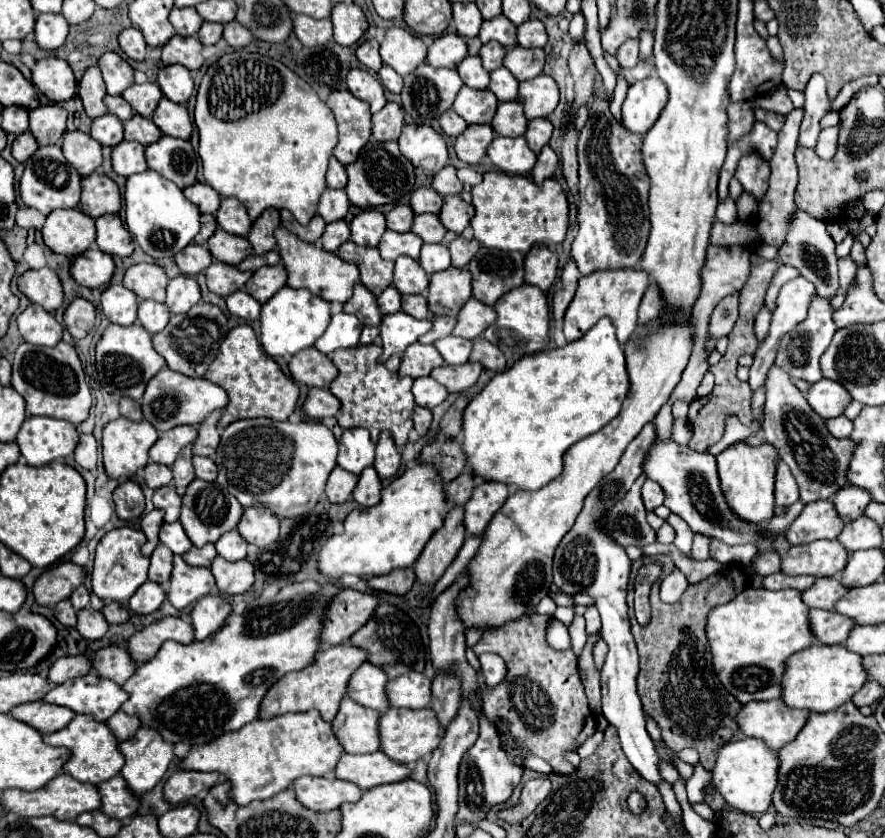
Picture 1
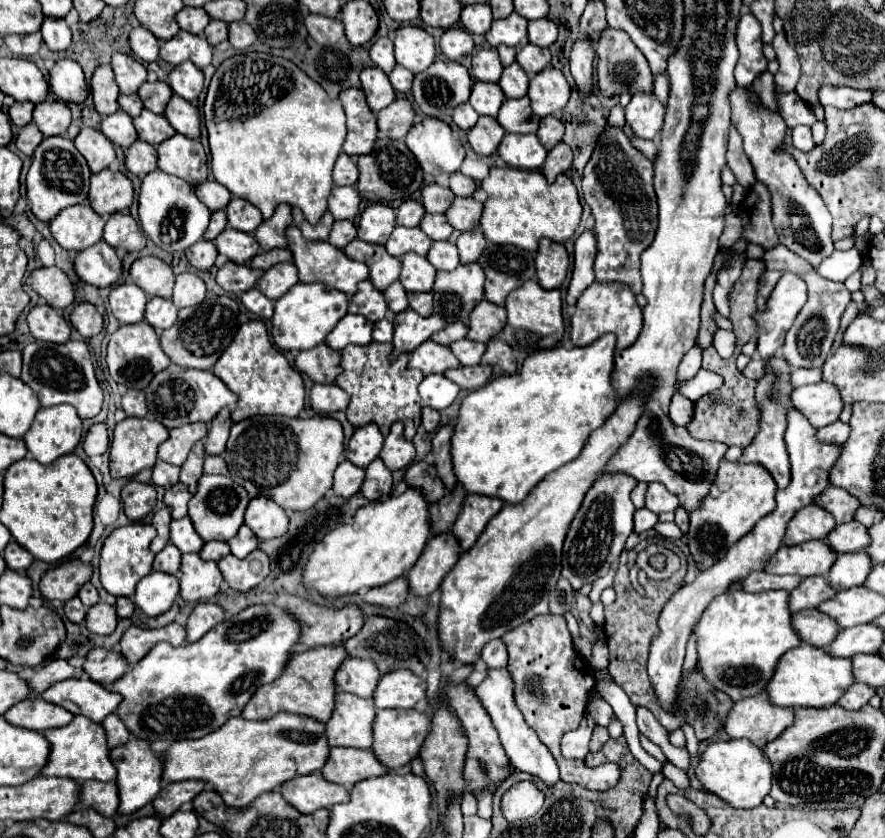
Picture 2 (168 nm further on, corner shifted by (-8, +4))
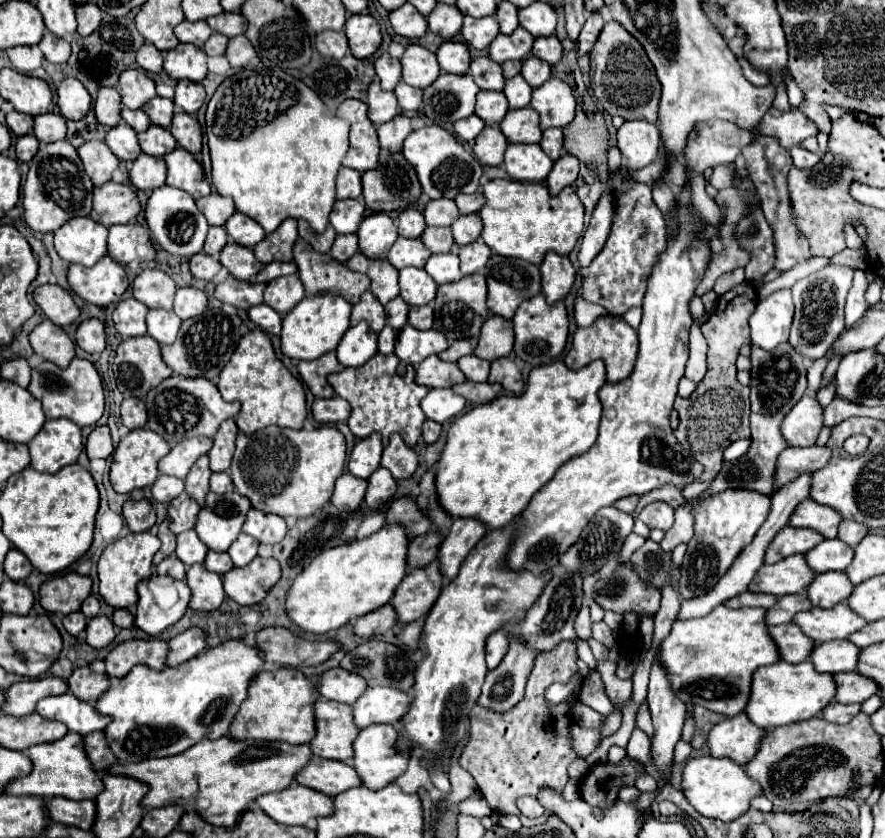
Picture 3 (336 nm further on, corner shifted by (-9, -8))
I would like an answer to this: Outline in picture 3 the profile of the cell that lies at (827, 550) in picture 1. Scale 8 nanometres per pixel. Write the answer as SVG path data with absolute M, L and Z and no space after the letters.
M790 555L778 563L762 565L750 583L750 591L756 593L802 593L810 581L816 579L816 571L810 569L804 555Z

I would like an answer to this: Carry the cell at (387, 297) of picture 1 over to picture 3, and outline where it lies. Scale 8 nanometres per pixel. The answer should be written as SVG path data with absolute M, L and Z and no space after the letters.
M400 295L386 305L386 313L388 313L388 325L392 325L394 329L402 329L402 325L406 325L408 321L408 305Z

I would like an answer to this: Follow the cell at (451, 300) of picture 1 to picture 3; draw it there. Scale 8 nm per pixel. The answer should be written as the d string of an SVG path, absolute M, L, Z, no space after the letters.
M480 273L466 275L456 283L446 283L438 287L434 299L434 329L442 331L448 341L462 337L478 337L484 319L488 317L486 307L486 279Z

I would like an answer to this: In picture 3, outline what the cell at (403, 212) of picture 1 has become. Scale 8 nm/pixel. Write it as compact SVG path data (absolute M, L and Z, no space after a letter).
M408 207L398 217L398 233L402 237L420 237L426 229L426 221L422 217L422 211Z

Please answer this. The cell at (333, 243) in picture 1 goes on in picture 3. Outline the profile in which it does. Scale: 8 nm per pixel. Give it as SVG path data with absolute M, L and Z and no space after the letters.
M338 235L330 249L330 255L338 263L346 263L354 253L358 253L358 237L356 235Z

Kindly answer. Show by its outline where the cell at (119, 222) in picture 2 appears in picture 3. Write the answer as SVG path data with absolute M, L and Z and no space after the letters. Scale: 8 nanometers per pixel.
M126 223L126 225L114 225L110 227L108 235L108 255L120 263L126 265L130 261L148 263L154 259L156 251L150 243L150 237L146 229L138 223Z

